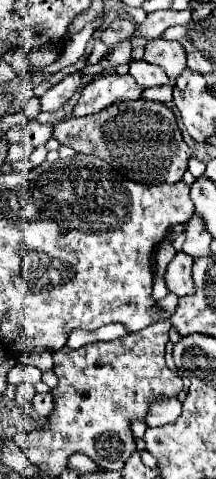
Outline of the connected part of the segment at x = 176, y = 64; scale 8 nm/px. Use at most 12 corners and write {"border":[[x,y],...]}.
{"border":[[148,41],[142,59],[162,67],[170,79],[186,69],[176,41]]}

